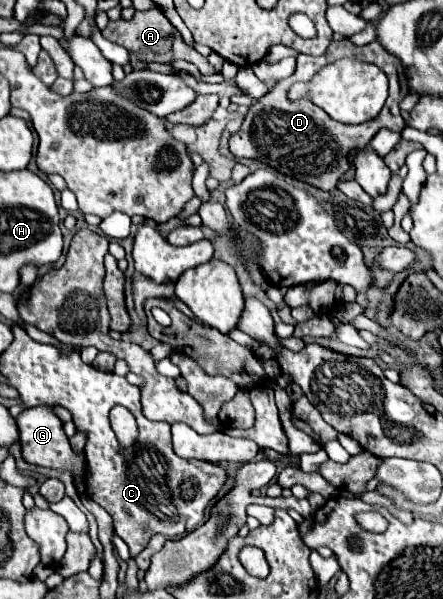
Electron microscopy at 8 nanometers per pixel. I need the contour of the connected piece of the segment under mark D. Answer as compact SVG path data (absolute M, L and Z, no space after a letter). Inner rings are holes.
M349 39L333 41L329 45L329 49L319 57L309 57L309 55L297 57L297 71L289 79L277 81L277 85L271 87L271 91L265 97L261 97L259 101L255 101L251 105L241 129L231 135L229 149L237 159L243 159L243 157L257 159L291 179L309 183L323 191L333 191L337 187L337 183L341 181L341 177L351 169L351 161L347 159L349 153L365 149L379 129L403 131L405 121L401 117L399 103L407 93L409 93L409 85L407 85L407 79L403 77L401 63L393 55L389 55L385 49L381 49L381 45L377 41L373 41L365 47L353 45ZM341 57L351 57L351 59L359 59L365 63L373 63L379 69L383 69L383 73L387 75L389 99L387 99L383 111L373 121L367 121L361 125L347 125L347 123L333 121L323 109L319 109L317 105L313 105L307 99L289 101L287 91L289 91L291 83L311 79L323 65L329 65Z

